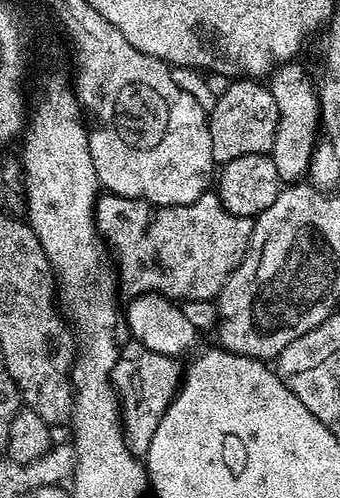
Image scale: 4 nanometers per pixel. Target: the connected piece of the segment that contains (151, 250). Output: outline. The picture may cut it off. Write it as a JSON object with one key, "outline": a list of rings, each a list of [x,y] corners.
{"outline":[[[210,190],[191,204],[161,206],[149,204],[147,200],[102,194],[94,206],[94,220],[98,223],[99,233],[108,238],[121,287],[125,291],[127,288],[131,297],[141,296],[144,292],[156,292],[174,302],[213,301],[246,257],[250,235],[254,229],[254,220],[251,217],[232,214]]]}

